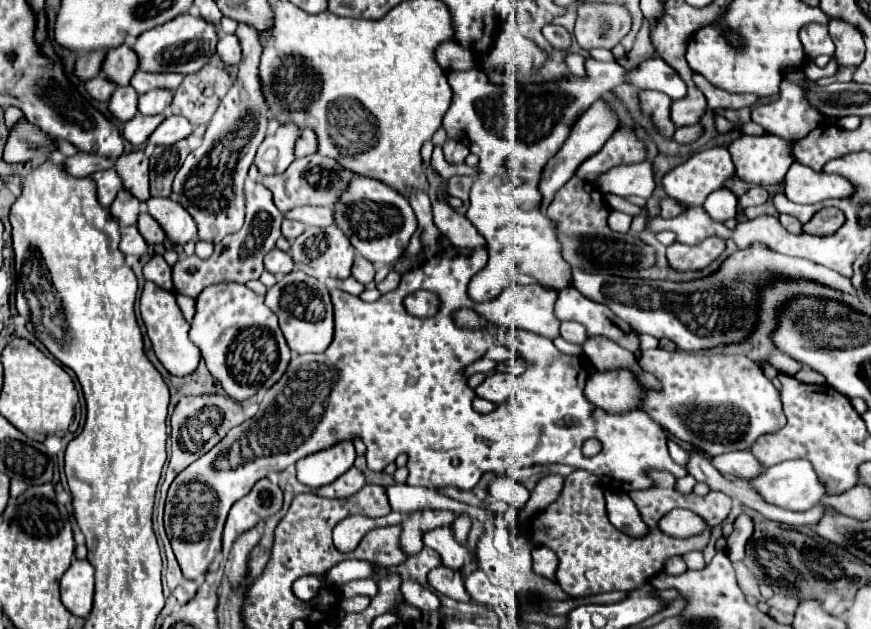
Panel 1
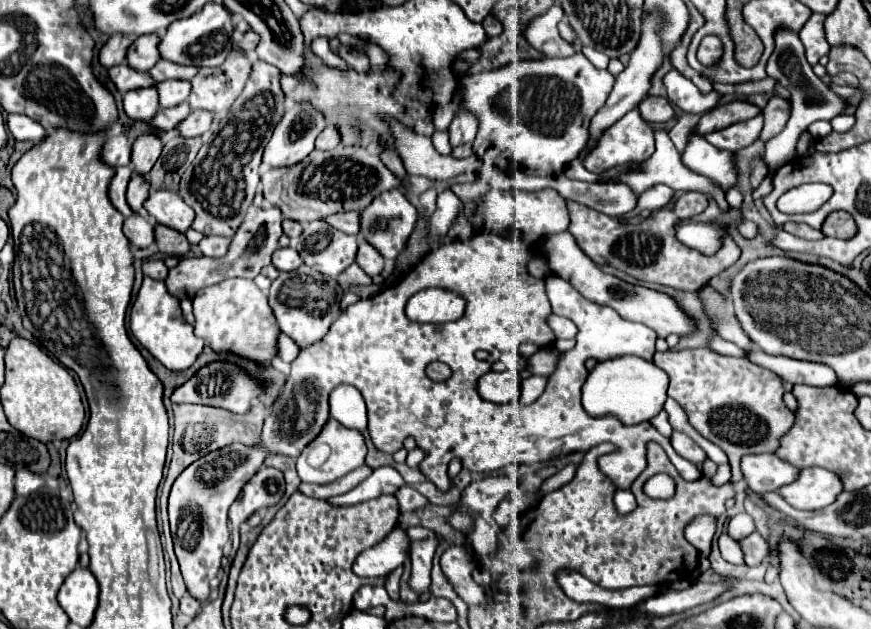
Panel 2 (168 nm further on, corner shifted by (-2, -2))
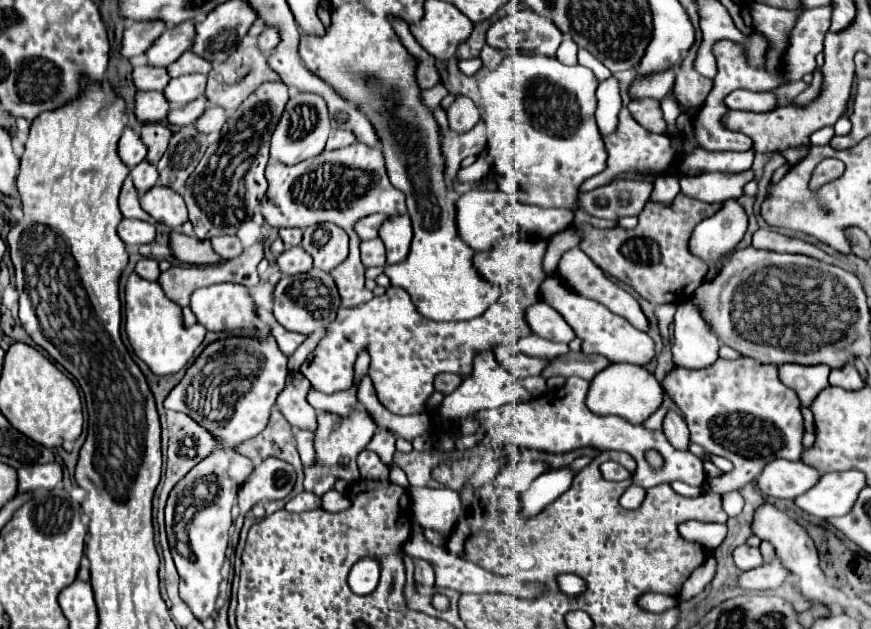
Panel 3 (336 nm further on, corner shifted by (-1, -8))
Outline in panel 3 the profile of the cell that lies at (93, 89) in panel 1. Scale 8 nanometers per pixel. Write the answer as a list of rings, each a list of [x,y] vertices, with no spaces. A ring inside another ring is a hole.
[[[145,53],[129,59],[133,66],[133,83],[139,91],[163,91],[171,81],[165,67],[151,67]]]

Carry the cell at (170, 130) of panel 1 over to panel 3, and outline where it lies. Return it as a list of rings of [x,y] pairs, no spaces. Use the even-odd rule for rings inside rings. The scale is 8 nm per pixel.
[[[209,105],[207,111],[203,113],[203,117],[199,117],[199,121],[195,125],[201,133],[213,133],[213,131],[219,131],[225,121],[227,121],[225,109],[217,107],[217,105]]]

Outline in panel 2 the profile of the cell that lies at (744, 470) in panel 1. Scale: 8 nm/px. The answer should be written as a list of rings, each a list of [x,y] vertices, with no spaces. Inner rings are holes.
[[[774,453],[762,455],[744,455],[740,461],[744,483],[754,493],[778,491],[782,485],[792,483],[796,479],[798,469],[780,461]]]

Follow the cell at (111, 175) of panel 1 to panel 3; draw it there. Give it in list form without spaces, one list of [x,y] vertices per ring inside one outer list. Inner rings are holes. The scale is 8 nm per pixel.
[[[127,177],[125,183],[123,183],[121,195],[119,195],[119,209],[121,209],[123,217],[127,217],[127,219],[151,221],[151,217],[149,217],[143,209],[139,209],[139,193],[137,193],[137,189],[133,187],[131,177]]]

